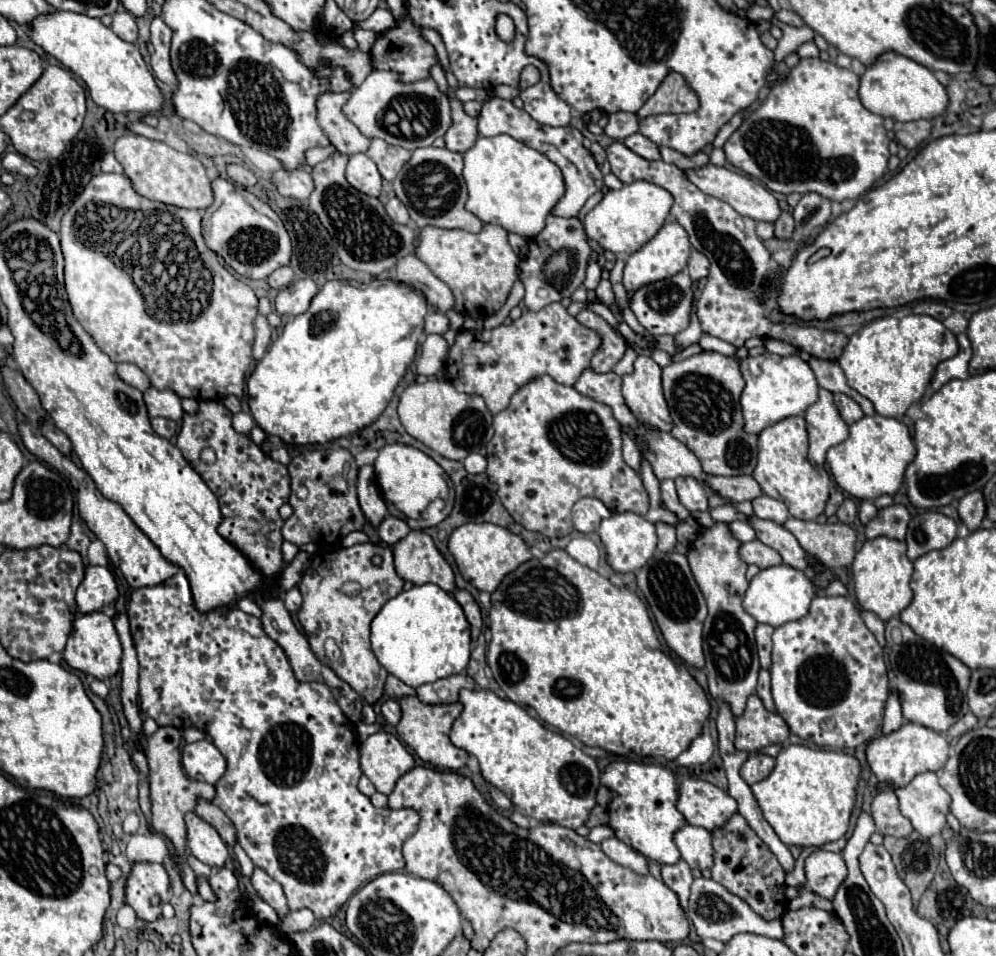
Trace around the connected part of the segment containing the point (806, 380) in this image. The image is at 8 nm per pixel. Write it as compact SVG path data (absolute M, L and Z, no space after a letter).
M771 352L747 356L741 362L741 374L745 378L741 410L745 418L745 432L749 434L759 434L767 426L789 416L803 416L807 406L817 402L819 384L809 364L799 356L777 356Z

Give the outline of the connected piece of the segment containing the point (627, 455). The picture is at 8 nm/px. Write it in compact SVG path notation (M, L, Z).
M621 428L621 438L623 438L623 458L625 458L625 462L631 466L631 468L635 468L635 470L639 470L639 456L641 456L641 452L639 452L639 448L637 448L637 444L633 442L633 438L629 436L629 432L625 430L625 428Z

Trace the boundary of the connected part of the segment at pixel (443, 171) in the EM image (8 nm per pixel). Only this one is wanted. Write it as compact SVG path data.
M435 146L413 150L409 162L393 180L393 190L409 210L409 216L417 228L425 226L461 228L473 234L483 228L483 222L475 214L465 210L467 186L461 170L463 170L463 156L457 152Z

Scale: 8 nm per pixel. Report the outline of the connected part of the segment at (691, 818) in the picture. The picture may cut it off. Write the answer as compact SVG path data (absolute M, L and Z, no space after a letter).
M689 778L679 786L679 812L691 826L715 830L737 812L737 802L711 782Z

